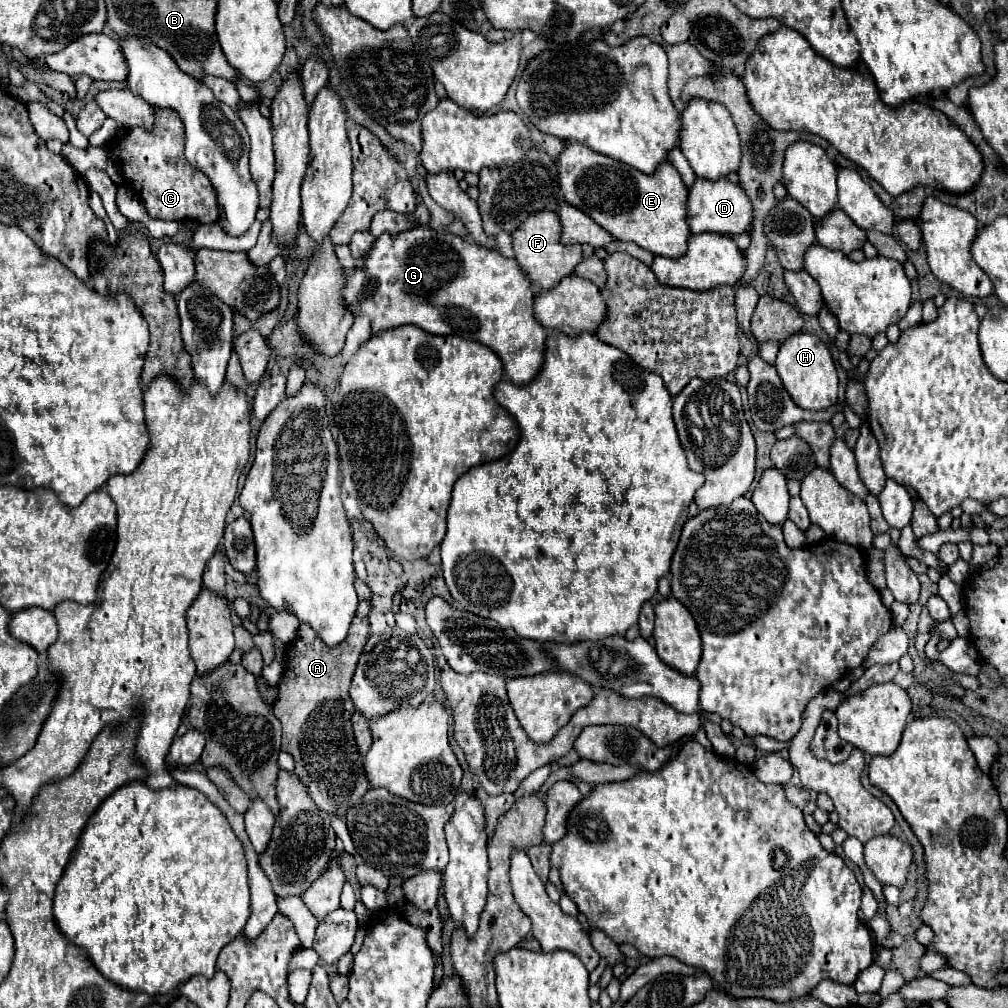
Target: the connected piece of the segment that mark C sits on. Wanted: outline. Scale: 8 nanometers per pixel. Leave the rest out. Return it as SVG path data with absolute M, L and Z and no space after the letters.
M155 106L153 108L153 114L155 114L155 122L153 122L153 128L127 128L123 130L113 142L105 144L105 148L93 148L93 146L87 146L83 150L75 148L71 142L67 142L61 150L61 156L69 162L69 166L73 166L73 170L77 170L79 174L85 174L89 168L107 168L107 162L113 162L119 170L121 170L121 176L123 176L123 182L129 180L129 176L133 178L141 178L141 184L137 188L139 192L139 198L147 210L147 214L151 218L157 218L157 220L191 220L191 222L199 222L199 224L213 224L219 220L221 216L221 206L219 206L219 200L217 200L217 192L211 184L211 180L201 174L201 170L195 170L195 166L191 166L183 154L185 150L185 126L179 118L179 114L171 108L159 108Z

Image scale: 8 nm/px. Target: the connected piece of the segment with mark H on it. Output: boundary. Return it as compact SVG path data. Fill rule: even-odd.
M797 332L789 336L779 348L775 368L779 372L779 378L785 390L791 394L797 406L809 408L809 410L823 410L837 402L839 378L837 378L835 360L819 336L807 334L807 332Z

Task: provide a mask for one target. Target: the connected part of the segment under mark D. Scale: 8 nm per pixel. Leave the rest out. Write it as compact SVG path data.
M695 178L695 182L689 186L687 194L687 224L691 234L701 232L717 232L717 234L739 234L747 232L751 228L751 202L745 196L743 188L729 178L719 180L705 180Z

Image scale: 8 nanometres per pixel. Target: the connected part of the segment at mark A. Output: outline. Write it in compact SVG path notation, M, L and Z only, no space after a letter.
M355 580L355 590L359 596L359 608L353 618L353 626L345 638L345 642L337 646L325 646L309 626L301 626L295 642L287 648L287 668L283 672L283 678L277 686L279 700L277 706L273 704L275 716L283 724L283 742L281 748L295 758L295 774L305 782L309 788L309 796L317 802L317 806L329 814L343 816L367 790L369 782L363 772L363 758L357 754L357 746L353 742L353 730L351 730L351 716L353 716L353 702L349 698L349 686L351 678L357 666L357 660L361 656L361 650L369 638L369 610L371 610L371 590L365 582Z

